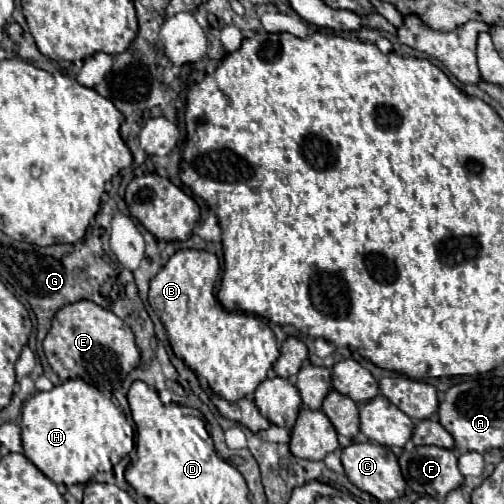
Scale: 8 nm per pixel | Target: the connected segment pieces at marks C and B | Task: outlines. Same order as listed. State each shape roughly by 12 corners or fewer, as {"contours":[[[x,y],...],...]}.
{"contours":[[[375,442],[341,450],[347,478],[377,500],[407,488],[397,456]],[[179,250],[149,304],[171,348],[223,400],[279,358],[267,322],[215,298],[219,262]]]}

